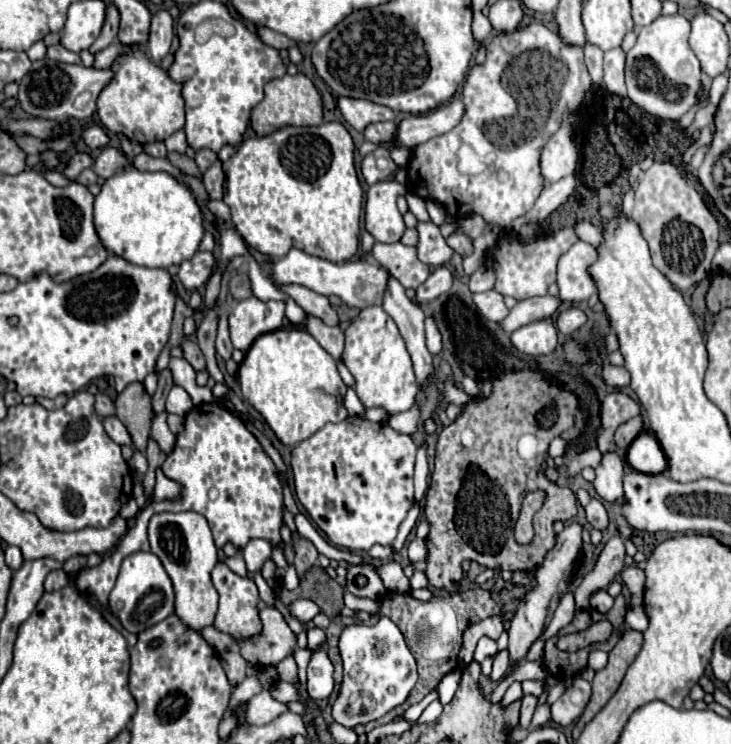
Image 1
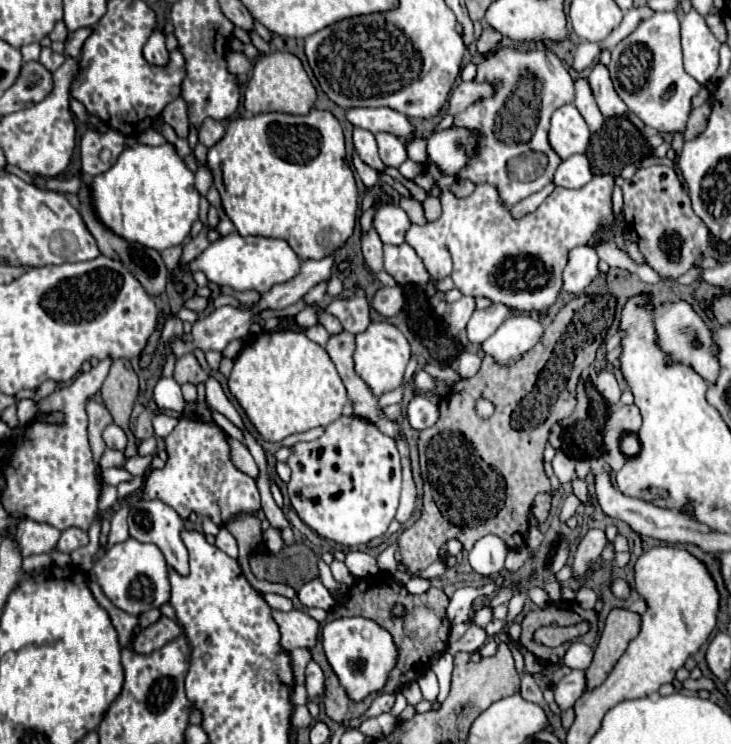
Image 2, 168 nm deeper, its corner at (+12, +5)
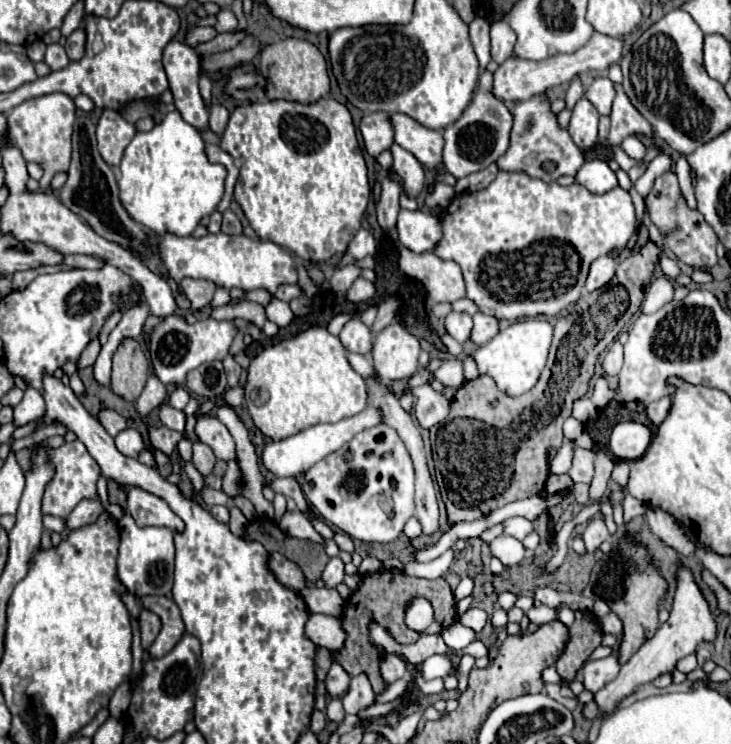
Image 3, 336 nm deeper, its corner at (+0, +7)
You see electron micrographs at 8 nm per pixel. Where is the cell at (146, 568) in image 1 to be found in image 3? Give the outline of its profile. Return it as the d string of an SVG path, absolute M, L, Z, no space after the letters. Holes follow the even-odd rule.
M128 513L124 514L124 518L118 522L118 528L120 528L120 550L118 550L118 562L116 562L118 580L136 598L170 594L172 578L174 578L172 530L156 528L156 526L138 528Z

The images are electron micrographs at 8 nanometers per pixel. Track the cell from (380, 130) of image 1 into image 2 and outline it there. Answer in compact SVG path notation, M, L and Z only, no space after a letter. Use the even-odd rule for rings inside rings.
M376 134L376 142L378 142L378 152L380 152L380 160L386 166L392 168L400 168L400 164L408 158L404 142L392 134Z

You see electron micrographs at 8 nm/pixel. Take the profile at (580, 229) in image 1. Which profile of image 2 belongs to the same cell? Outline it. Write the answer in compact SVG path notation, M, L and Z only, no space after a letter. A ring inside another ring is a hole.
M612 240L598 244L598 246L596 246L596 252L598 252L598 256L600 256L606 264L610 264L612 268L624 268L624 270L630 270L630 272L634 272L634 274L640 270L640 266L636 266L626 254L622 254Z

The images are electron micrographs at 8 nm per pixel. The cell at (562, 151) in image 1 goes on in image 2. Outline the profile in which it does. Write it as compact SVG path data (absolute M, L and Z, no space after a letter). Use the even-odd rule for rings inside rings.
M574 104L560 106L554 112L550 126L550 144L556 150L556 154L562 160L566 160L572 154L582 154L586 152L588 140L590 132L578 108Z

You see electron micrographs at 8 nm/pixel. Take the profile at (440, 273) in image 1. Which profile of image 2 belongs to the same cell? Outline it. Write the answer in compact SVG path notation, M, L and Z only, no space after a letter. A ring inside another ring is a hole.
M384 286L384 288L376 290L370 306L384 318L396 316L400 312L400 308L404 306L404 296L402 296L400 286L394 286L394 288Z

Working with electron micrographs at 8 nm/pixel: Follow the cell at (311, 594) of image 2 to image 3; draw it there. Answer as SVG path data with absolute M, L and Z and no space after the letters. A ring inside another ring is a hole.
M338 556L330 558L330 562L326 564L326 568L322 572L322 580L324 580L326 588L336 588L344 580L344 564Z

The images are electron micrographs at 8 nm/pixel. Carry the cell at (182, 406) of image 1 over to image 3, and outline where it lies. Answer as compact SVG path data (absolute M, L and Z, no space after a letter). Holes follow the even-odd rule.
M176 386L170 392L170 396L168 396L168 404L174 406L174 408L178 408L178 410L184 410L184 406L188 404L188 400L190 400L190 394L188 394L188 390L184 386Z

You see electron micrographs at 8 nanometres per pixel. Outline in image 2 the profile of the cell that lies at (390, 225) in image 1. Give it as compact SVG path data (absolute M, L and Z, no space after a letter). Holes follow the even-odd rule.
M396 204L380 206L374 216L376 232L380 232L380 238L384 244L392 244L392 246L404 244L404 236L408 232L410 224L412 222L408 220L406 212Z

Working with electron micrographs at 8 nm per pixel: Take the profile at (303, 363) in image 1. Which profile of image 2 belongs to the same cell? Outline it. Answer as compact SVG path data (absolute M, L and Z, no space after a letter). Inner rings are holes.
M262 332L254 340L250 340L242 352L236 356L236 364L232 368L228 380L230 394L244 408L246 416L266 442L282 442L292 434L306 432L316 426L328 426L342 416L342 408L348 402L346 388L332 364L328 352L312 342L304 332Z

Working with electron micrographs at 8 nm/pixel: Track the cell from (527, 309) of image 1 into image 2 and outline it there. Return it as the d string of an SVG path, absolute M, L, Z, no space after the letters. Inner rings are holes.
M492 304L484 310L476 310L472 318L466 324L466 334L472 344L482 344L486 338L490 338L496 328L512 314L510 308L504 308L504 304Z

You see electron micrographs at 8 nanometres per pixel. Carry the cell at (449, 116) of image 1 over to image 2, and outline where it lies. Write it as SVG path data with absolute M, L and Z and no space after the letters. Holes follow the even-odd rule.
M462 82L460 86L454 88L450 96L450 114L458 114L466 110L470 104L476 104L484 98L494 96L498 88L498 82Z

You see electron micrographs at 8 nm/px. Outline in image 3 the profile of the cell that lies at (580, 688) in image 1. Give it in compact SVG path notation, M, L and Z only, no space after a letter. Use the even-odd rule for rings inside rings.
M608 656L602 660L588 660L582 668L584 672L584 690L588 692L598 692L600 688L604 688L612 678L618 676L620 672L620 664L616 660L616 656Z

